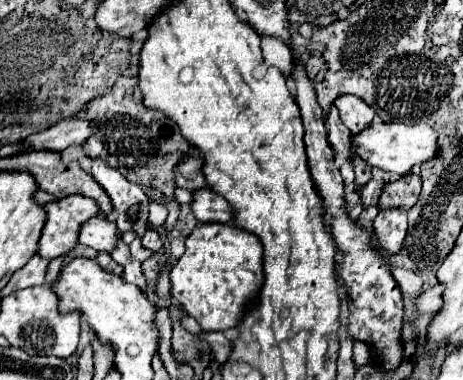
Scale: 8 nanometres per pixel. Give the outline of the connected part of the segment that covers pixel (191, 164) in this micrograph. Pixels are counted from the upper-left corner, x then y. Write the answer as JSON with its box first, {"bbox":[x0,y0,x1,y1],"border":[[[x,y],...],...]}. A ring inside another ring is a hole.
{"bbox":[174,149,208,189],"border":[[[190,149],[190,155],[188,159],[180,161],[174,169],[174,179],[176,179],[176,185],[178,187],[184,187],[184,189],[200,189],[200,187],[208,187],[204,183],[204,177],[200,173],[200,165],[202,165],[202,159],[200,159],[200,153]]]}

